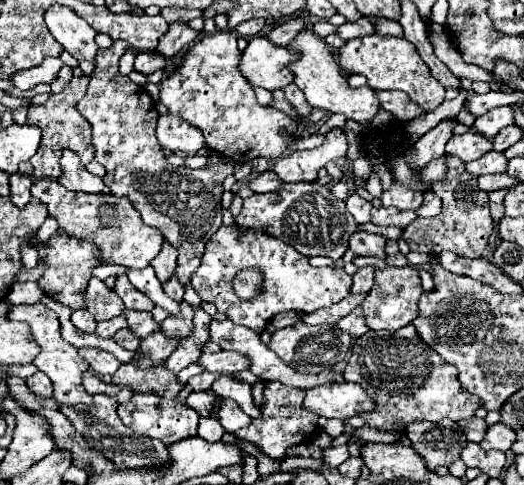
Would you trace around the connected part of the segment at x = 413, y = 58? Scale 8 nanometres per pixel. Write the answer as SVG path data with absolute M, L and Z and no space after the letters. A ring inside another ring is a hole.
M376 33L356 37L356 39L346 41L340 47L338 59L340 59L340 67L344 71L364 75L368 79L368 87L374 91L380 91L380 89L404 91L414 103L418 103L426 111L436 109L444 101L446 87L430 75L430 69L420 59L414 45L406 39L398 39L398 37L390 37L390 35L376 35Z

